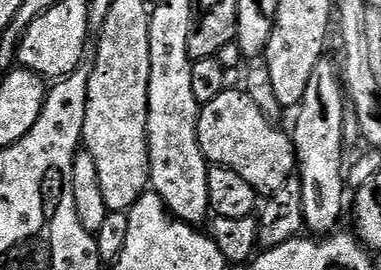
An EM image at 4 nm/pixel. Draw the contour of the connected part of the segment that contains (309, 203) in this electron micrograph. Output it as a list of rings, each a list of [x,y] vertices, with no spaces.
[[[323,58],[319,60],[316,70],[312,70],[312,78],[308,78],[308,86],[304,90],[304,98],[301,104],[298,105],[296,109],[296,115],[298,117],[294,120],[294,128],[292,127],[292,139],[294,142],[294,154],[296,157],[296,172],[302,181],[302,201],[304,202],[304,222],[306,223],[306,228],[309,231],[314,231],[314,234],[330,234],[335,231],[334,228],[338,224],[338,219],[342,216],[342,199],[345,198],[346,192],[348,193],[348,180],[344,175],[344,164],[342,168],[342,144],[346,140],[346,135],[344,134],[344,122],[346,121],[348,115],[348,93],[343,85],[343,77],[340,75],[339,65],[333,64],[329,58]]]

